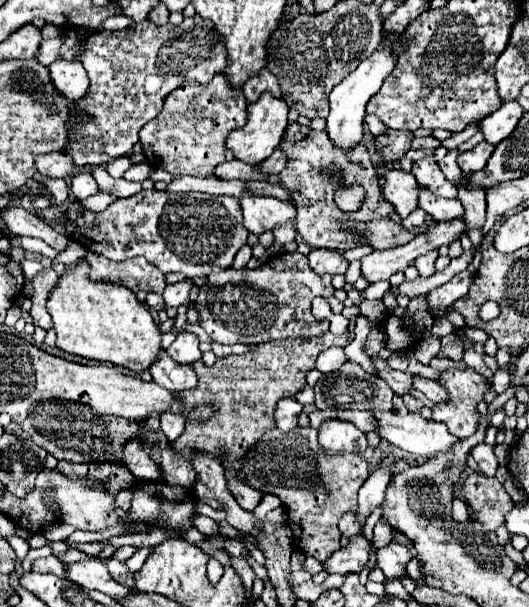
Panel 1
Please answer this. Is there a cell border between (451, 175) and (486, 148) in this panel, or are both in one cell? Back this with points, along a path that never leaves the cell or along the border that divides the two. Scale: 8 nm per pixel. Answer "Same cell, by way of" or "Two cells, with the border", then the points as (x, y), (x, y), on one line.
Two cells, with the border (460, 153), (460, 155), (458, 155), (457, 163), (464, 173)

